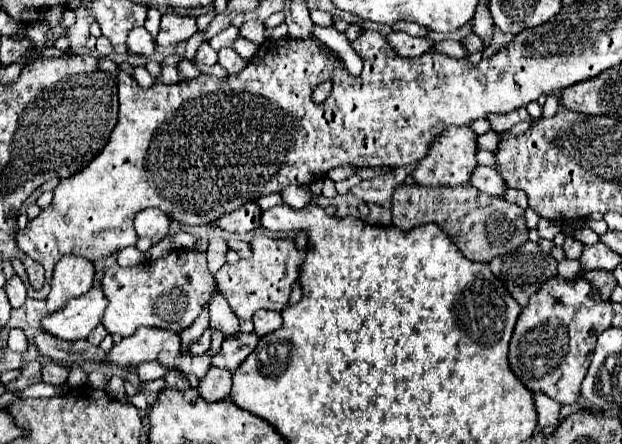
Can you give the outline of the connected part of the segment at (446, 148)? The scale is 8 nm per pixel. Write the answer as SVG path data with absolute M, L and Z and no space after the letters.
M448 126L430 144L428 154L414 166L412 178L424 186L460 186L470 180L476 166L476 134L468 126Z

